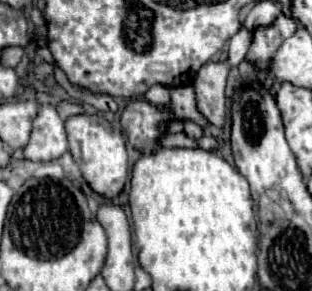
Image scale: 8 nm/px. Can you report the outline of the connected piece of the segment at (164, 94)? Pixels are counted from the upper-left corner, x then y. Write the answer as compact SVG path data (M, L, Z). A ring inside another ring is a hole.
M151 86L145 94L147 102L151 102L153 106L161 106L161 104L167 104L169 102L169 88L165 86Z

